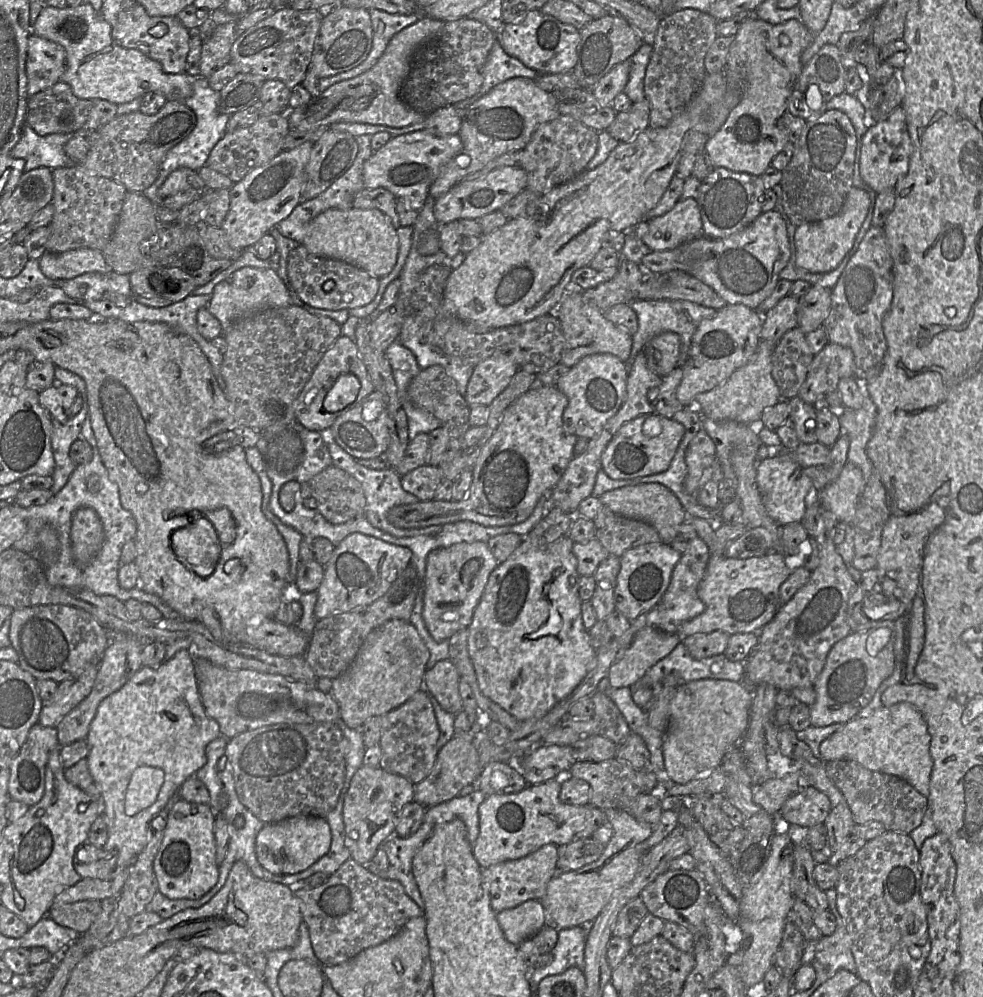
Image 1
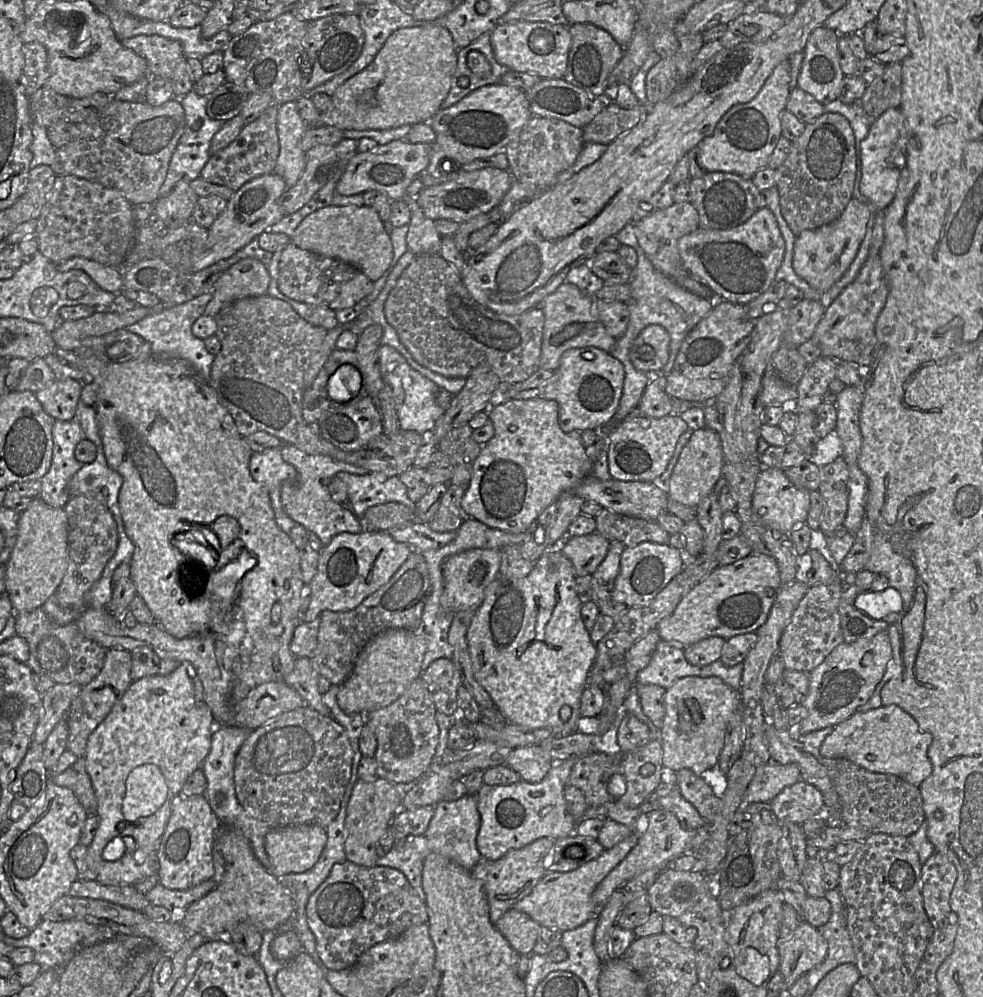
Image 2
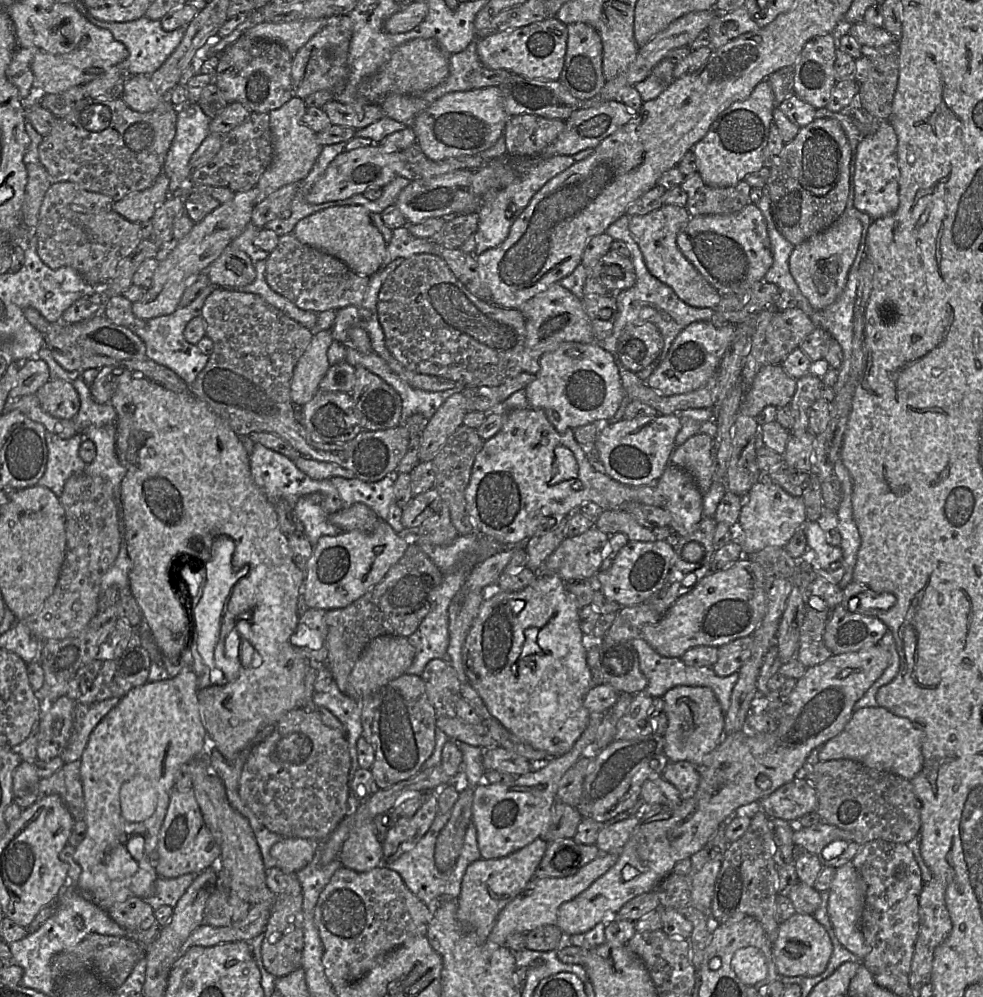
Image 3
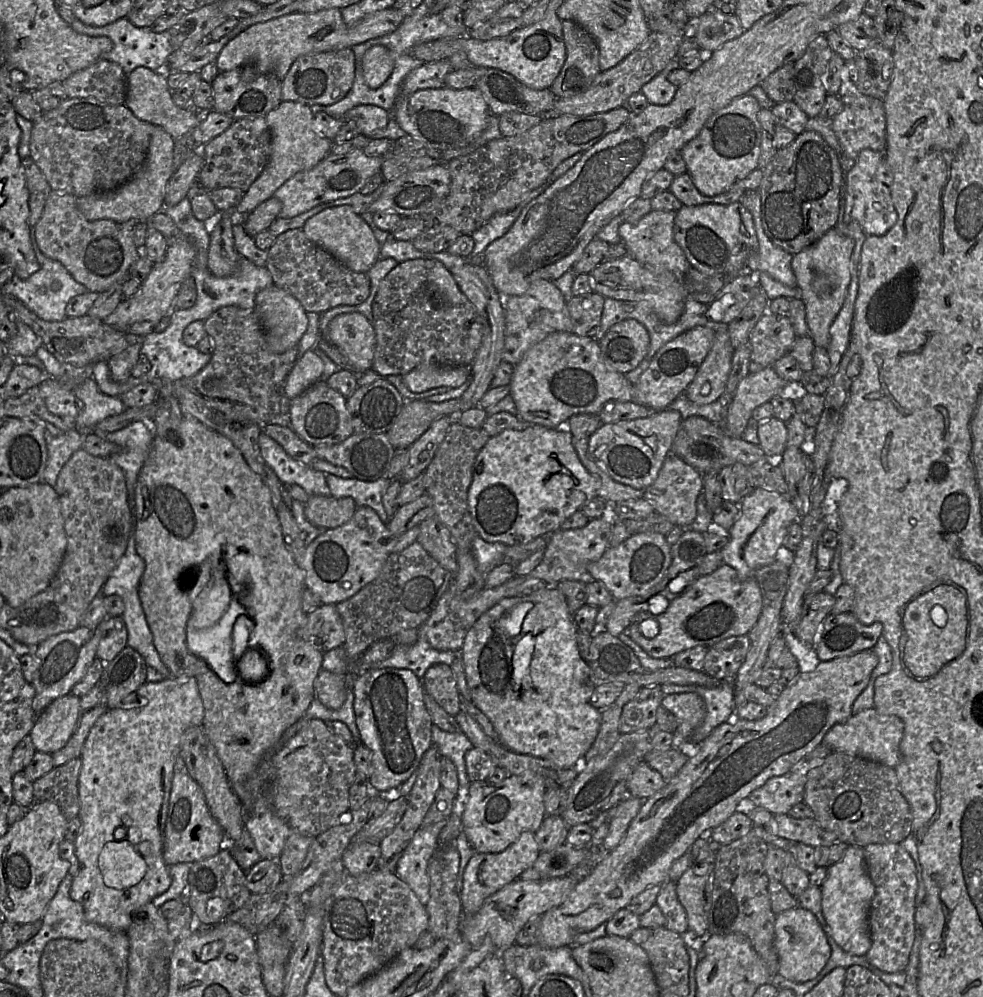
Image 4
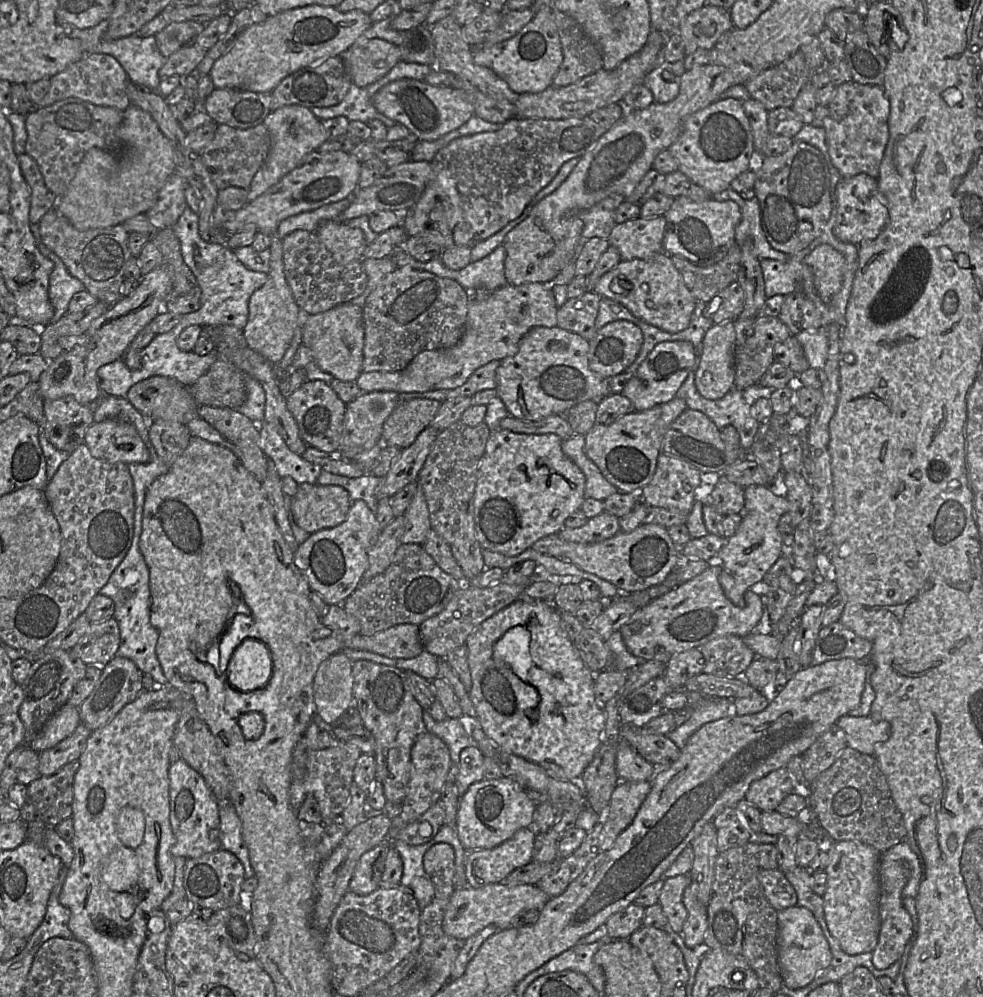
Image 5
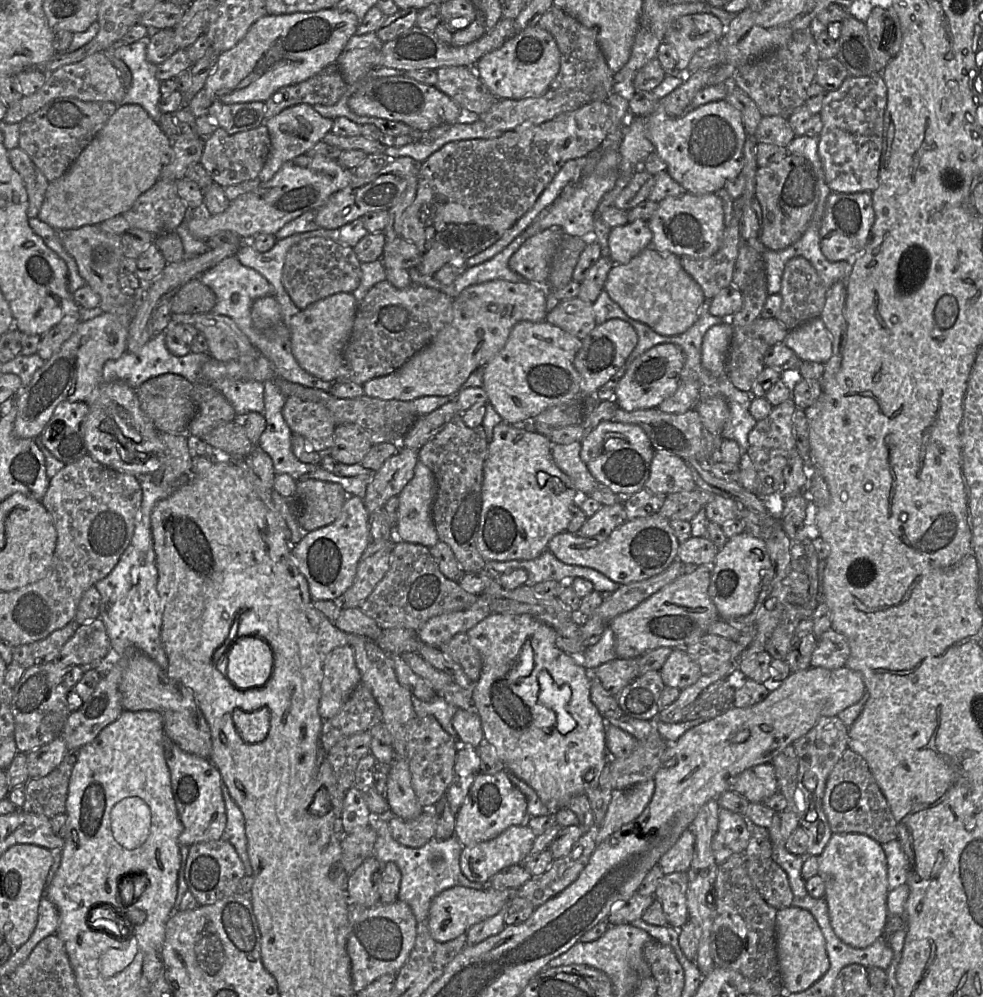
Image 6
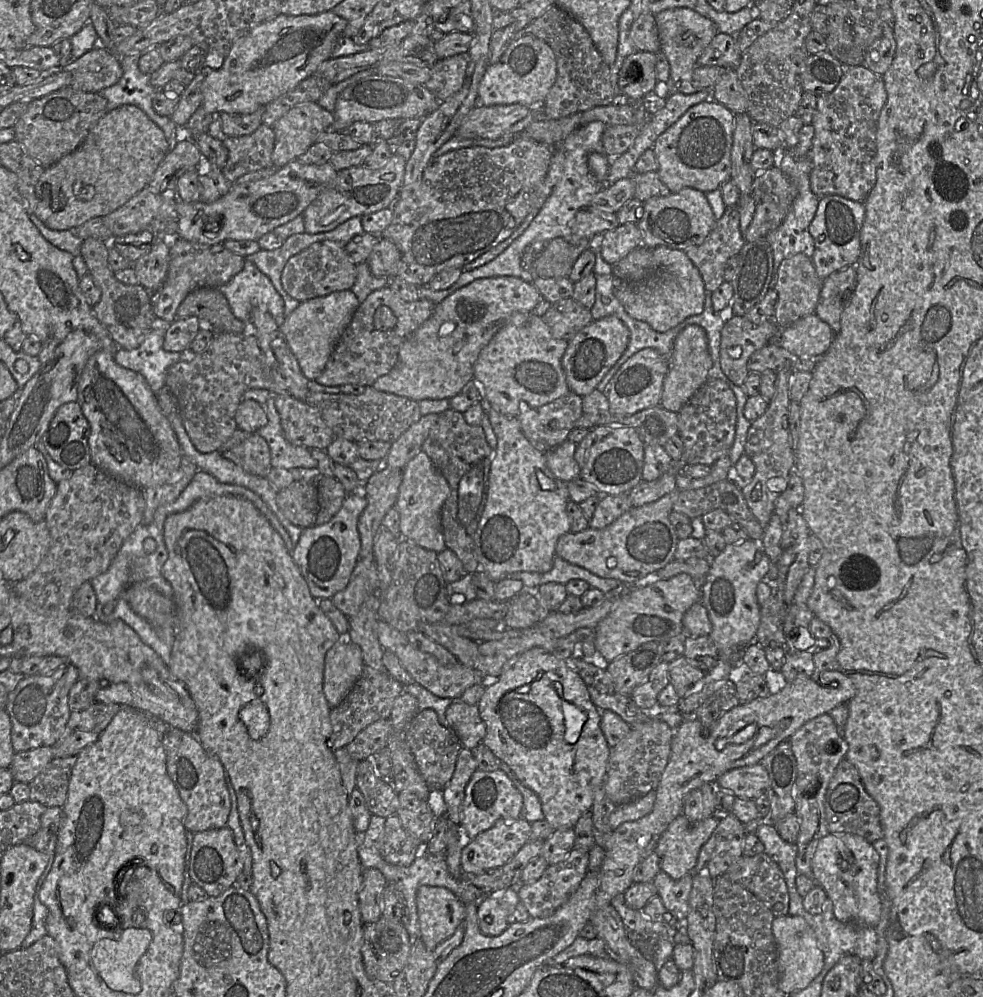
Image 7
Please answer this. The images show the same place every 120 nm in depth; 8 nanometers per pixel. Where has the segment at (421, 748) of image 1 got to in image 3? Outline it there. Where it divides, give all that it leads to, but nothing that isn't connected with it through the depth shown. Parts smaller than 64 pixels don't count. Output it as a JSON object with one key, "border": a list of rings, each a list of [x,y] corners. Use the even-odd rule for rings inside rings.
{"border":[[[403,674],[375,693],[360,698],[359,705],[362,736],[374,750],[370,770],[375,790],[387,789],[416,775],[434,750],[437,717],[421,677]]]}

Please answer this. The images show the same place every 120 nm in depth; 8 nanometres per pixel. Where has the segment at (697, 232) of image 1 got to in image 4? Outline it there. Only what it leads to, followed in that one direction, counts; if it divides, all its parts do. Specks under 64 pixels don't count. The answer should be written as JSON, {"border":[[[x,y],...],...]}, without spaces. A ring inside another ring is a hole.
{"border":[[[651,211],[636,223],[623,222],[618,231],[622,243],[626,246],[628,254],[647,268],[664,268],[672,272],[679,280],[684,282],[684,277],[691,266],[685,253],[674,239],[675,211]]]}

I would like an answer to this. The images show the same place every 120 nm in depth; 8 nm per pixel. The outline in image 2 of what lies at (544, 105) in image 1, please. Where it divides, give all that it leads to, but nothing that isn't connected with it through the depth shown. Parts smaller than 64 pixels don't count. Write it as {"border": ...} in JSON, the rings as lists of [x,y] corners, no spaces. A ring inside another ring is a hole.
{"border":[[[500,82],[479,88],[425,121],[431,125],[436,135],[434,143],[430,144],[430,160],[426,169],[434,178],[441,177],[444,175],[441,168],[443,159],[454,159],[463,165],[504,152],[531,117],[529,102],[522,89]]]}

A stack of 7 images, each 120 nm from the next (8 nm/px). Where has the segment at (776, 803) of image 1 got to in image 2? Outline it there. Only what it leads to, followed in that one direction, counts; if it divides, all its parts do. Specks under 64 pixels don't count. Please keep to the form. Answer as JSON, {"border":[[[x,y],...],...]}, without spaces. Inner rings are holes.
{"border":[[[764,764],[757,768],[747,791],[744,803],[769,803],[785,787],[800,780],[799,767],[794,764]]]}

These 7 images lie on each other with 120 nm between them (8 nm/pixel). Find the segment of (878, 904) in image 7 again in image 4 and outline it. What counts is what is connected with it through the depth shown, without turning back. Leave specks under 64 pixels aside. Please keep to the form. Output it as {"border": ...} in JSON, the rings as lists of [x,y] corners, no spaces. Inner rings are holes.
{"border":[[[849,845],[840,861],[827,868],[822,886],[822,912],[836,943],[847,953],[864,956],[871,947],[869,910],[874,884],[868,875],[863,848]]]}

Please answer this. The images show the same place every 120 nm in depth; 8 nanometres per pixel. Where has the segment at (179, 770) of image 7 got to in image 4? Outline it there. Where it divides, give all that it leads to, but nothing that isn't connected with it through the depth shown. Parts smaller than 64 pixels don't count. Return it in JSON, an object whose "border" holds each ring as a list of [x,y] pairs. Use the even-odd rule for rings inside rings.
{"border":[[[175,773],[172,782],[169,808],[165,824],[163,857],[170,867],[215,856],[224,848],[226,835],[212,816],[201,786],[188,773]]]}

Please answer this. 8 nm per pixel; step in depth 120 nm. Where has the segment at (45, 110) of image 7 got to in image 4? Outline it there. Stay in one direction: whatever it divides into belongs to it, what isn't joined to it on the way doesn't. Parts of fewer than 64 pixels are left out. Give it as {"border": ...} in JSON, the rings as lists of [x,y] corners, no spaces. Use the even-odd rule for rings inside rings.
{"border":[[[67,98],[57,108],[45,111],[42,116],[33,122],[33,127],[30,137],[30,158],[36,163],[44,177],[46,178],[51,190],[58,193],[72,194],[76,197],[86,196],[95,192],[111,191],[119,188],[129,181],[134,174],[143,166],[146,161],[150,139],[156,128],[156,125],[140,120],[133,112],[125,105],[113,106],[107,103],[100,102],[96,98]]]}

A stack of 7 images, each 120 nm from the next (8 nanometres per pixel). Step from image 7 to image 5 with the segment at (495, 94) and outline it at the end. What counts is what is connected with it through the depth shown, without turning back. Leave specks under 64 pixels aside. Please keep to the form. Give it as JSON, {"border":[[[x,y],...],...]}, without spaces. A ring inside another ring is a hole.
{"border":[[[555,5],[543,6],[533,20],[512,38],[491,47],[473,49],[474,62],[492,70],[516,94],[541,93],[552,86],[563,62],[563,50],[554,21]]]}

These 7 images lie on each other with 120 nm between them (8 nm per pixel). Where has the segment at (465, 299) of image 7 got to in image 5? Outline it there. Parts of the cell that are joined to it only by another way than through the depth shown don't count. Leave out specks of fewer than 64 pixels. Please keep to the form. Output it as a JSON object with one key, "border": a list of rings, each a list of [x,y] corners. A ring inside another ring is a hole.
{"border":[[[506,284],[492,291],[487,298],[470,299],[464,332],[456,345],[422,351],[402,371],[362,372],[355,382],[362,393],[394,391],[401,394],[454,389],[462,386],[481,366],[515,355],[520,340],[533,327],[557,326],[557,310],[555,296],[549,284]]]}

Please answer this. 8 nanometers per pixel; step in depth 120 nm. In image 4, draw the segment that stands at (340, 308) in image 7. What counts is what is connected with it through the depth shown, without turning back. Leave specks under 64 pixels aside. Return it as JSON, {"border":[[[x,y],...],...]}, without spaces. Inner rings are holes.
{"border":[[[343,313],[334,317],[324,336],[342,353],[347,367],[356,374],[372,369],[376,335],[371,322],[361,313]]]}

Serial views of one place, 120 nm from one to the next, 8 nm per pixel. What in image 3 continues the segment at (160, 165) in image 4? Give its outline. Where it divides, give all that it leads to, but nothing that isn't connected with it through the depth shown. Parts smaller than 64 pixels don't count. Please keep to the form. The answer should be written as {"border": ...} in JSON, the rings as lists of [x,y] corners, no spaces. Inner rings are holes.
{"border":[[[162,171],[153,186],[115,201],[113,209],[128,221],[140,224],[152,219],[156,208],[170,195],[168,188],[169,178]]]}

